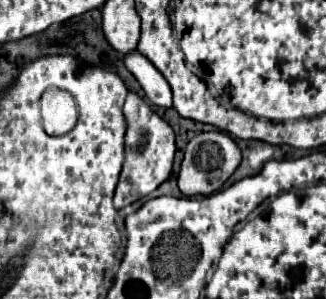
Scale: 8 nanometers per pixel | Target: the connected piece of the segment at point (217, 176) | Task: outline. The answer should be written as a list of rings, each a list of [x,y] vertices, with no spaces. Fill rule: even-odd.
[[[222,131],[200,133],[186,147],[184,161],[182,161],[180,173],[178,173],[178,187],[186,197],[212,195],[228,181],[228,177],[236,171],[240,161],[242,161],[242,153],[240,153],[238,145],[230,139],[230,135],[226,135]]]

